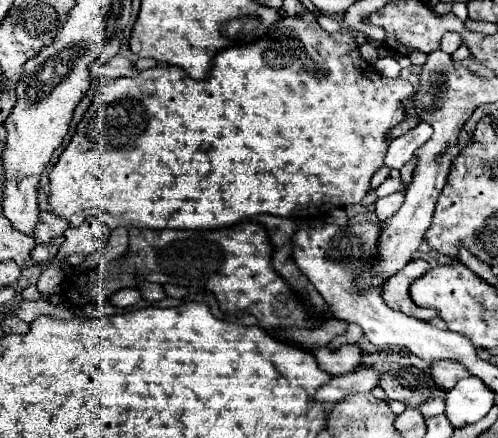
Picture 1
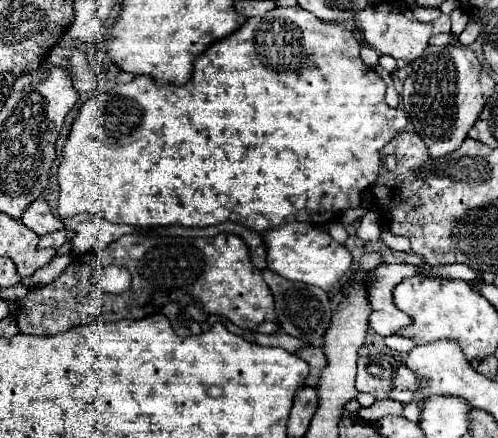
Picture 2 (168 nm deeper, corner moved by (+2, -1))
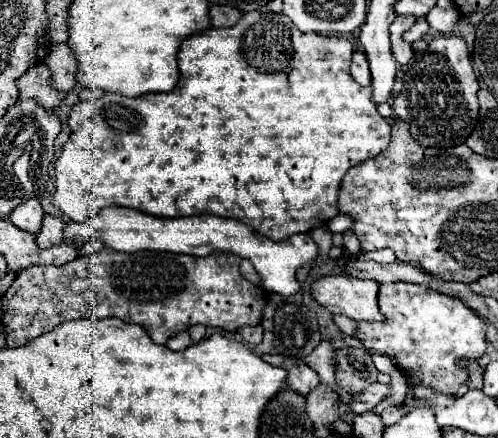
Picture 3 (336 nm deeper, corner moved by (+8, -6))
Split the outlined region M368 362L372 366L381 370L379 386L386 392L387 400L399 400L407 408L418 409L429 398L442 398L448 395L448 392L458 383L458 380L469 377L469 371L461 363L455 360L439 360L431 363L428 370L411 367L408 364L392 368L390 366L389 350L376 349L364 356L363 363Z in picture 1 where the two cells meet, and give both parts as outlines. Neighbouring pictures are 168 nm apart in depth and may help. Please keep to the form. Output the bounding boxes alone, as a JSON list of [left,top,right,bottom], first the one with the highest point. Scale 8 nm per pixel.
[[363,349,448,409],[428,360,469,391]]

